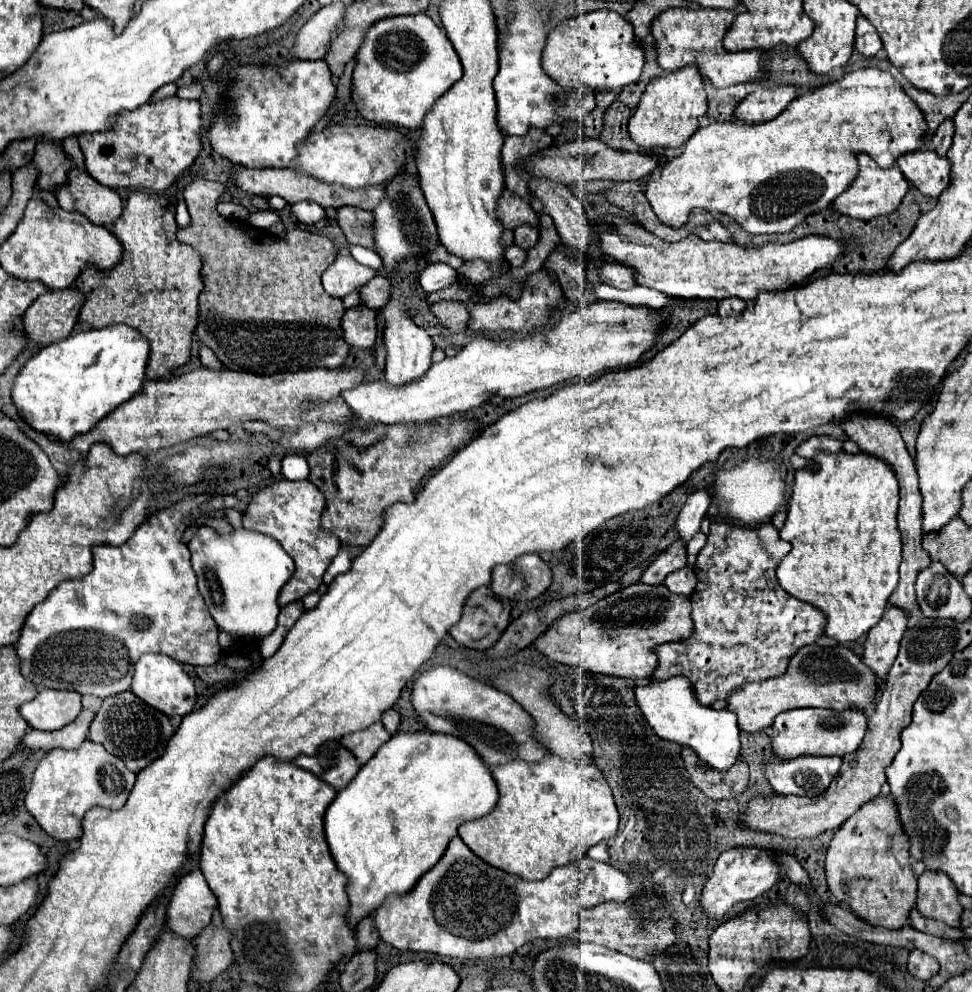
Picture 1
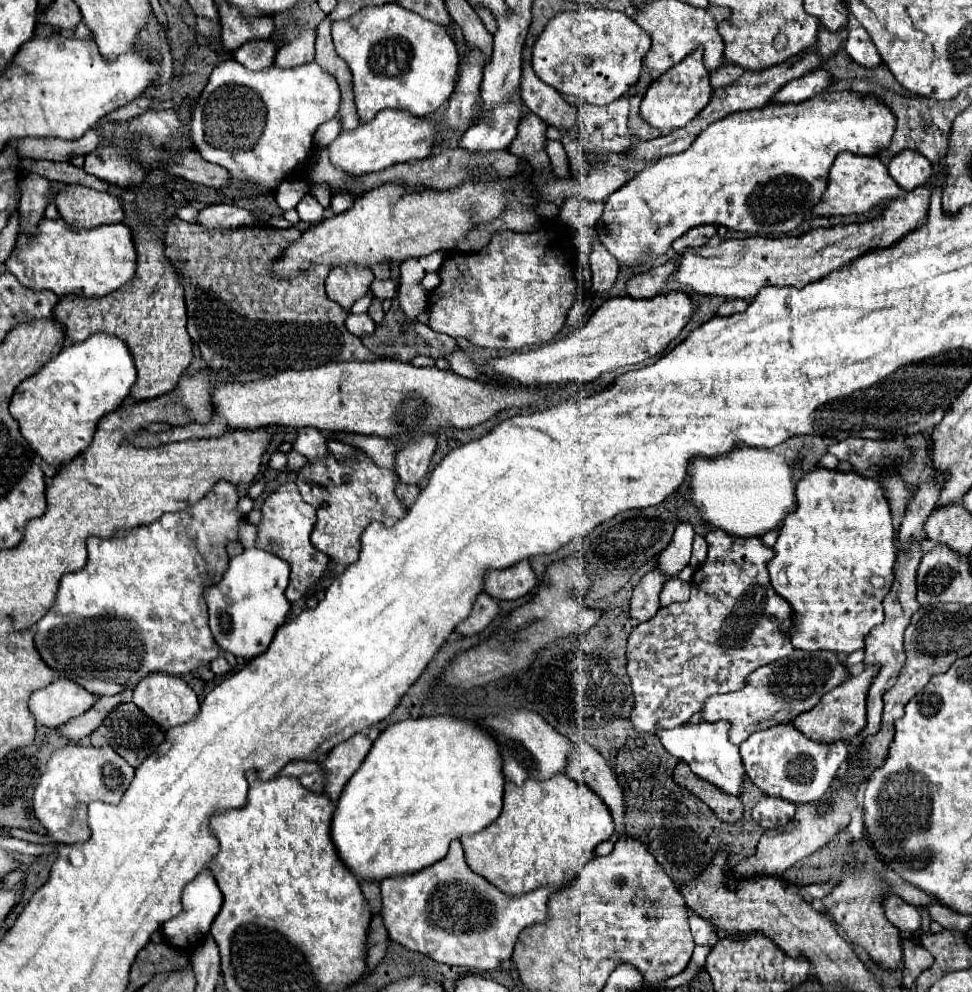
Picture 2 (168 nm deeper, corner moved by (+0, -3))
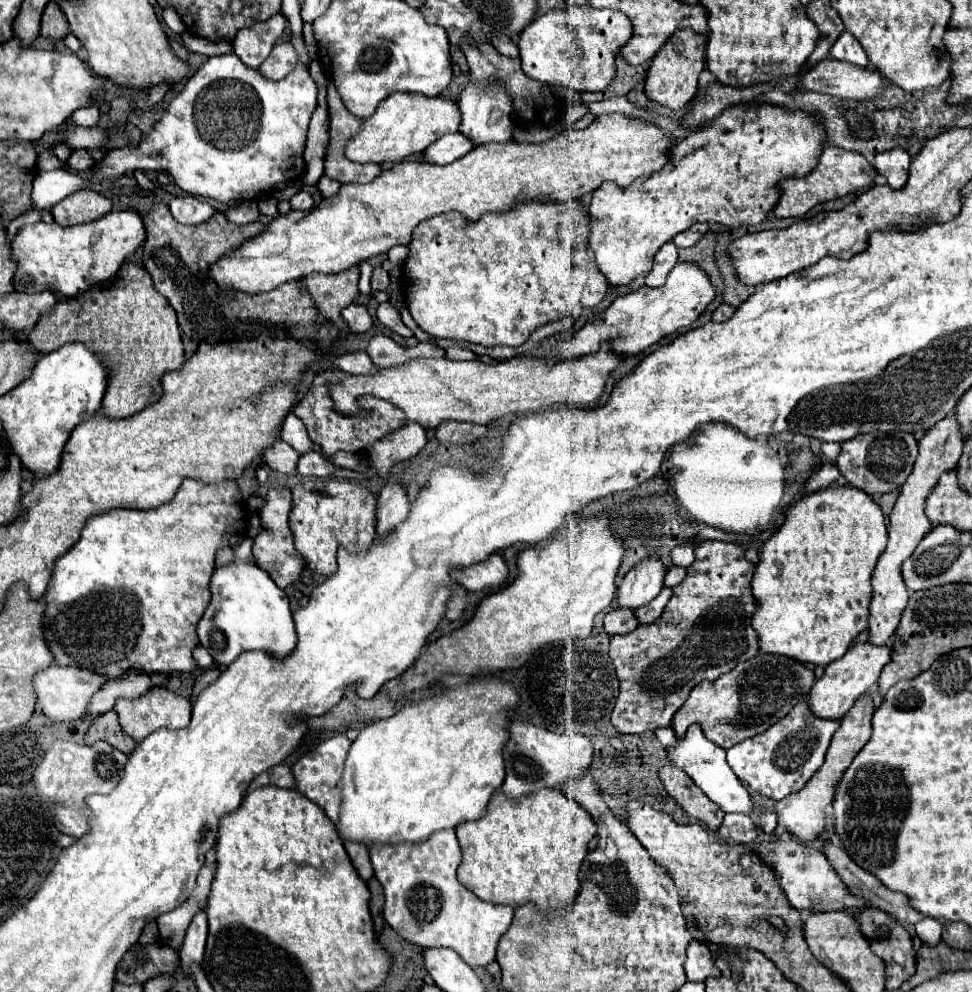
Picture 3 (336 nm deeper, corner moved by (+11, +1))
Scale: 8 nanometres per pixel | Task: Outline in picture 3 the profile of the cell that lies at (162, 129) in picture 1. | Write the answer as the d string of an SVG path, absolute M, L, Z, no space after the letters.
M73 151L71 157L67 159L69 167L75 171L89 171L95 167L95 159L89 155L89 151Z

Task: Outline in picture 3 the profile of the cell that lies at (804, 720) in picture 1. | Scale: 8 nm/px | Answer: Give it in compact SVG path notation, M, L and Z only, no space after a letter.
M853 643L841 659L831 661L825 667L823 677L817 679L817 683L813 685L807 701L809 711L819 719L835 719L835 721L843 719L843 715L853 707L855 699L861 697L873 683L877 683L883 665L887 665L889 661L891 661L889 647L877 647L871 643Z

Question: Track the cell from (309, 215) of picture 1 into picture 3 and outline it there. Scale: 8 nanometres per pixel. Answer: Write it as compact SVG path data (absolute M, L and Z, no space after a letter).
M301 189L299 193L295 193L291 197L289 203L291 203L291 209L295 209L295 211L309 211L313 207L313 197L307 189Z

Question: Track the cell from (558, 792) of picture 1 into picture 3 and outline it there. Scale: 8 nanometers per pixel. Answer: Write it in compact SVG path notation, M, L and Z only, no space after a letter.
M545 787L537 793L521 797L521 801L509 801L501 791L489 801L487 815L477 821L461 823L457 829L457 839L461 845L463 861L457 869L457 879L471 889L483 901L505 903L521 907L523 903L535 901L537 907L545 913L555 909L565 909L571 905L579 889L579 867L587 855L587 845L597 833L593 817L561 789Z

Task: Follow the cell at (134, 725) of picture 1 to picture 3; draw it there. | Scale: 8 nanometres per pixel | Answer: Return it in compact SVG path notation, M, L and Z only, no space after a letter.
M109 711L101 717L97 717L91 727L87 729L87 735L85 735L85 745L93 745L95 741L107 741L109 745L117 747L119 751L123 751L125 755L129 755L135 747L137 747L137 741L133 737L129 737L121 725L119 725L119 717L115 711Z

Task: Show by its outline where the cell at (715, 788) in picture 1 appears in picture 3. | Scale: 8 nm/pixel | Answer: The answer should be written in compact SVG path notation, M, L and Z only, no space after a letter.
M665 765L659 771L659 779L665 785L667 793L685 809L685 813L689 813L689 817L705 823L713 831L719 829L725 815L723 809L715 807L715 803L711 803L711 799L707 799L707 795L703 795L703 791L695 787L691 777L685 775L683 769Z

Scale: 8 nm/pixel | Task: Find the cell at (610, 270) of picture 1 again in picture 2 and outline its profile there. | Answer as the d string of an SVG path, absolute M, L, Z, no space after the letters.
M668 261L666 265L652 269L652 273L632 277L628 283L628 295L632 295L632 297L654 297L658 291L664 289L666 281L674 275L674 271L676 271L674 261Z

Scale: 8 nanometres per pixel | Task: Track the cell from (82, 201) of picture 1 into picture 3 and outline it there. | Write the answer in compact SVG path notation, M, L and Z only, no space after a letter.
M83 189L77 193L71 193L63 201L59 201L53 209L51 215L55 223L67 227L67 225L79 225L79 223L89 223L95 221L111 211L111 201L91 189Z

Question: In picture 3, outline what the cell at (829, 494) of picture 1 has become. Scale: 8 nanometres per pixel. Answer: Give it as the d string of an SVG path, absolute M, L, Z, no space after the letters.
M833 483L815 493L801 495L785 509L783 523L757 551L757 571L751 587L759 601L753 627L761 639L761 651L787 655L805 663L829 665L843 657L855 637L867 629L871 575L887 543L887 527L879 505L871 495L849 485Z

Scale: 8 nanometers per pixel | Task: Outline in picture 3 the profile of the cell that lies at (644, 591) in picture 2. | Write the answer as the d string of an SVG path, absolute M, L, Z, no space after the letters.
M617 607L605 615L605 631L609 635L623 635L631 633L639 625L639 619L635 617L633 609Z

